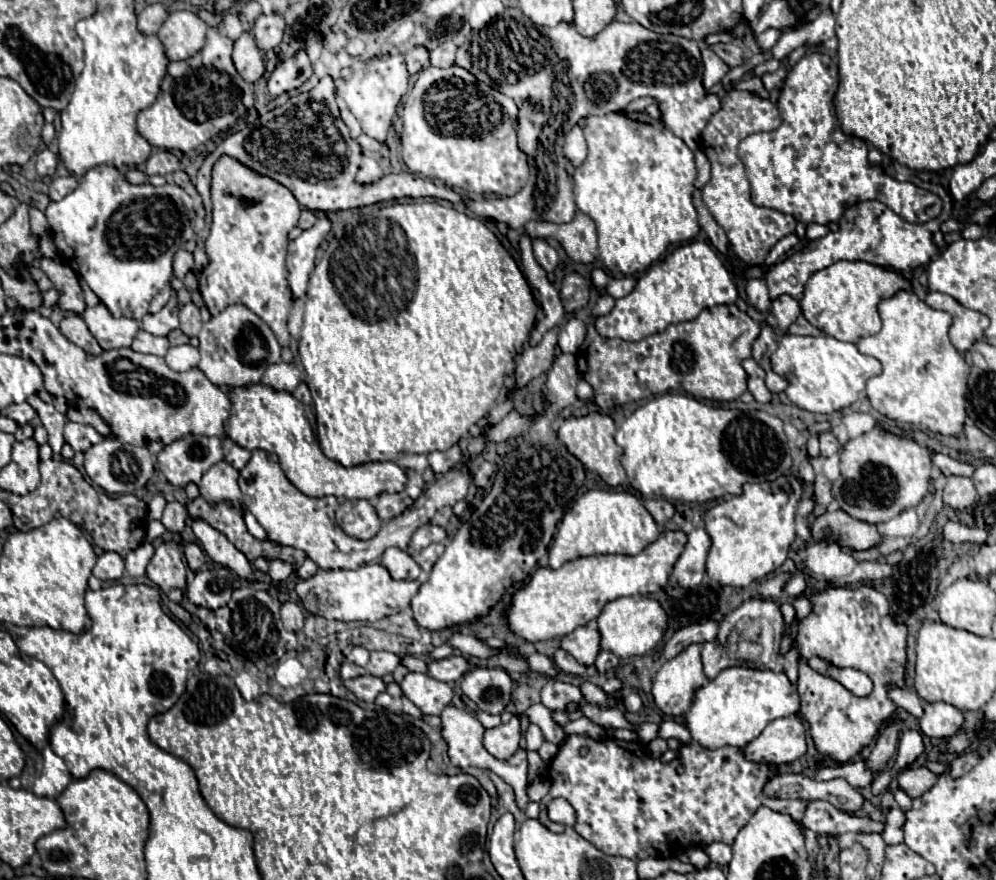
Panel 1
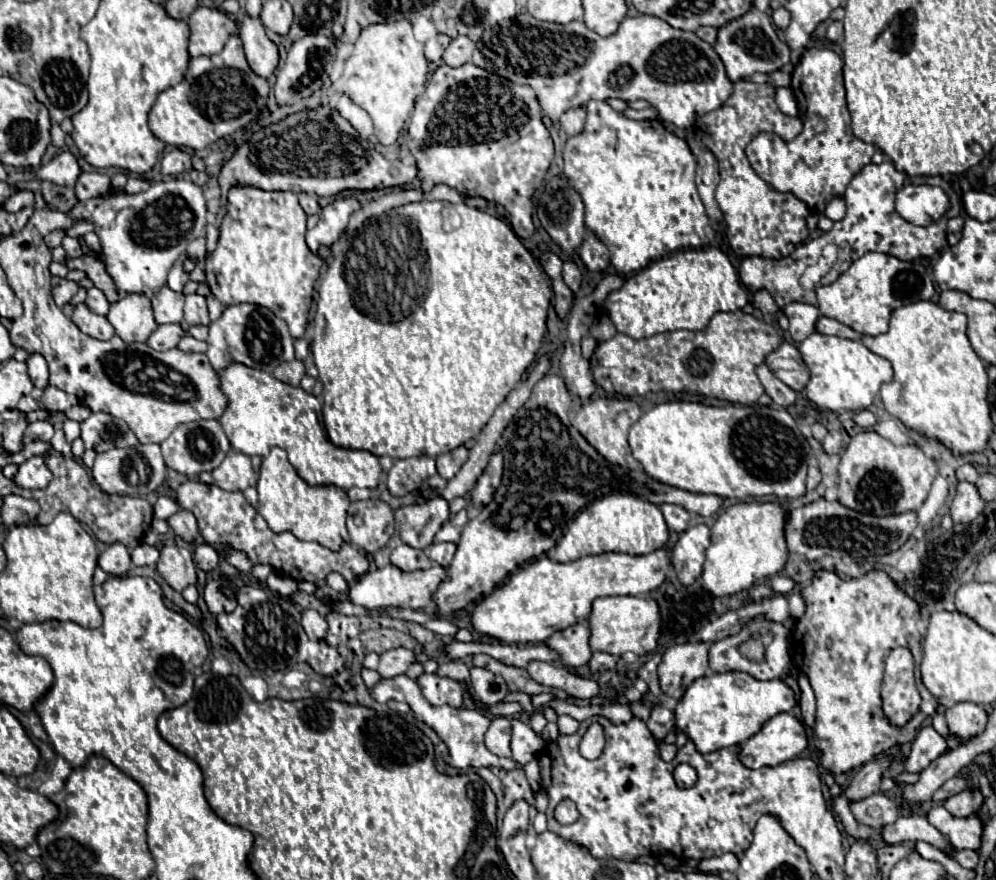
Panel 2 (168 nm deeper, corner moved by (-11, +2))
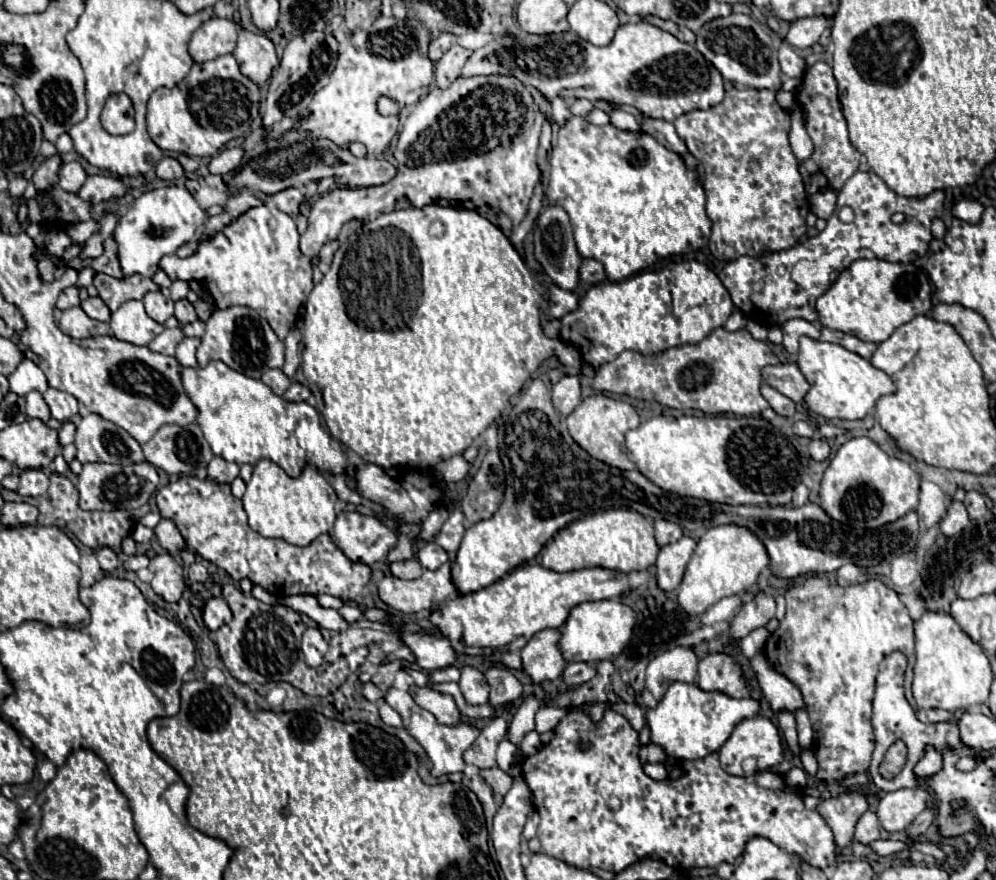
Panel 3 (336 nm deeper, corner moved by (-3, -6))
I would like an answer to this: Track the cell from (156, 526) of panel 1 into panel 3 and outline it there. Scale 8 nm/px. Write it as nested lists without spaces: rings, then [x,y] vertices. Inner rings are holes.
[[[135,523],[133,531],[131,531],[131,537],[137,541],[137,543],[143,543],[143,541],[149,541],[153,537],[153,529],[147,529],[145,525],[141,523]]]

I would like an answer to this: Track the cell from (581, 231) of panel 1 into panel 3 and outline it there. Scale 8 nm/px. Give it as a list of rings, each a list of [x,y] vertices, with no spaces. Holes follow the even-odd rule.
[[[583,259],[579,275],[581,275],[581,281],[585,281],[587,285],[597,285],[597,283],[605,281],[603,265],[599,261],[595,261],[595,259]]]

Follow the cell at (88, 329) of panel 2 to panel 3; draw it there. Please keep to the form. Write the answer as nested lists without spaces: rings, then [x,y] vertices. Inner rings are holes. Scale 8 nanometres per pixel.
[[[81,307],[65,309],[59,319],[59,329],[69,337],[95,337],[95,335],[107,335],[109,327],[107,323],[89,319],[89,315]]]

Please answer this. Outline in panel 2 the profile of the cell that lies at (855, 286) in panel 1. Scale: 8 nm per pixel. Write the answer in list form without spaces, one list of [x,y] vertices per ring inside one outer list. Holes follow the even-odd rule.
[[[865,253],[831,285],[817,287],[817,307],[821,315],[831,317],[861,335],[881,335],[889,329],[891,311],[921,299],[931,299],[935,293],[931,275],[919,261],[899,261],[885,253]]]

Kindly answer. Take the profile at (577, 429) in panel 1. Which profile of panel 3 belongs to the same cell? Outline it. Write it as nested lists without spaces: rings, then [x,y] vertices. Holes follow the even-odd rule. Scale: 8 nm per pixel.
[[[589,395],[585,397],[575,411],[567,417],[567,427],[571,437],[593,457],[599,459],[611,467],[617,469],[635,469],[635,463],[627,459],[627,449],[625,449],[625,433],[633,427],[639,425],[639,415],[635,407],[631,407],[625,401],[611,399],[605,395]]]

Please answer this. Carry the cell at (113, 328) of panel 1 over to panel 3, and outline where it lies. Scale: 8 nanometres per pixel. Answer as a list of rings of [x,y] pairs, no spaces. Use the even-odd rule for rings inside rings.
[[[143,301],[123,303],[115,313],[111,313],[109,325],[117,339],[135,345],[149,345],[165,329],[145,313]]]

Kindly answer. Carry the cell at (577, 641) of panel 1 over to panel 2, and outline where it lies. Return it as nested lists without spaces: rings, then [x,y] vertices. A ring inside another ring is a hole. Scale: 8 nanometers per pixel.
[[[577,623],[565,631],[557,631],[549,637],[549,647],[561,653],[561,663],[565,667],[579,667],[589,663],[593,649],[589,647],[589,625]]]

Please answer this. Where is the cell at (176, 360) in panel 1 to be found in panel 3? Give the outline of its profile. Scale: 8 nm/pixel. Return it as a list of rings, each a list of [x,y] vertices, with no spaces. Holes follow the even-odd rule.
[[[185,337],[179,347],[177,347],[177,361],[183,365],[183,367],[197,367],[197,359],[195,359],[195,351],[199,347],[199,339],[197,337]]]

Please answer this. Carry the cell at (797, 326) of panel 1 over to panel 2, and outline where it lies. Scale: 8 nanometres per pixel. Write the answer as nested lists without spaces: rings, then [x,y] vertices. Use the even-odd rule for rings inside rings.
[[[819,317],[817,319],[817,333],[823,333],[823,335],[837,335],[837,337],[847,337],[847,339],[861,339],[861,335],[857,331],[853,331],[851,327],[835,321],[835,319],[829,319],[829,317]]]

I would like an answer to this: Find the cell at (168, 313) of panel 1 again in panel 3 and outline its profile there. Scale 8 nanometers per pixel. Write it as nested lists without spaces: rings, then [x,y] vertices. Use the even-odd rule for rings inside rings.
[[[161,291],[145,293],[143,303],[145,303],[147,315],[151,319],[155,319],[157,323],[165,323],[173,315],[173,301],[169,297],[165,297]]]

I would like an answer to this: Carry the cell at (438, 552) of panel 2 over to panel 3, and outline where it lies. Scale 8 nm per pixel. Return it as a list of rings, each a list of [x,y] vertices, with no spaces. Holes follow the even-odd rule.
[[[433,541],[419,545],[417,559],[419,559],[419,563],[421,563],[425,569],[431,569],[431,571],[439,569],[443,563],[449,561],[447,553],[445,553],[437,543],[433,543]]]

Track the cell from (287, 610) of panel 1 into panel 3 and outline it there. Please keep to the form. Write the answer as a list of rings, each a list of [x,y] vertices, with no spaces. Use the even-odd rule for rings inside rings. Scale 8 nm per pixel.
[[[307,629],[303,633],[303,641],[301,641],[301,649],[305,655],[305,663],[309,667],[319,667],[323,663],[323,655],[327,653],[327,641],[323,639],[319,629]]]

